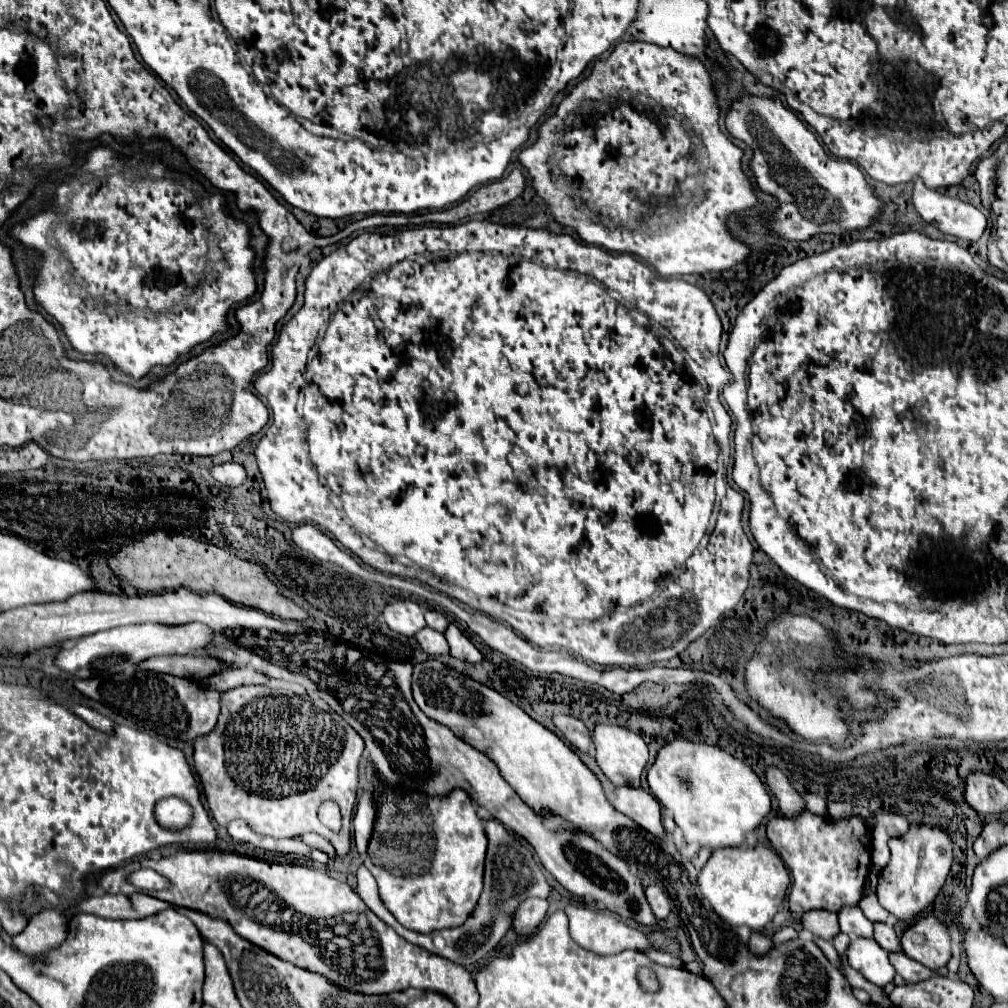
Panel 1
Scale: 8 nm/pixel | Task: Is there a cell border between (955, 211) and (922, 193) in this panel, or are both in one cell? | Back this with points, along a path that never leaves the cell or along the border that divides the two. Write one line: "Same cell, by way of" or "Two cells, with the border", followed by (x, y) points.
Same cell, by way of (949, 206)

